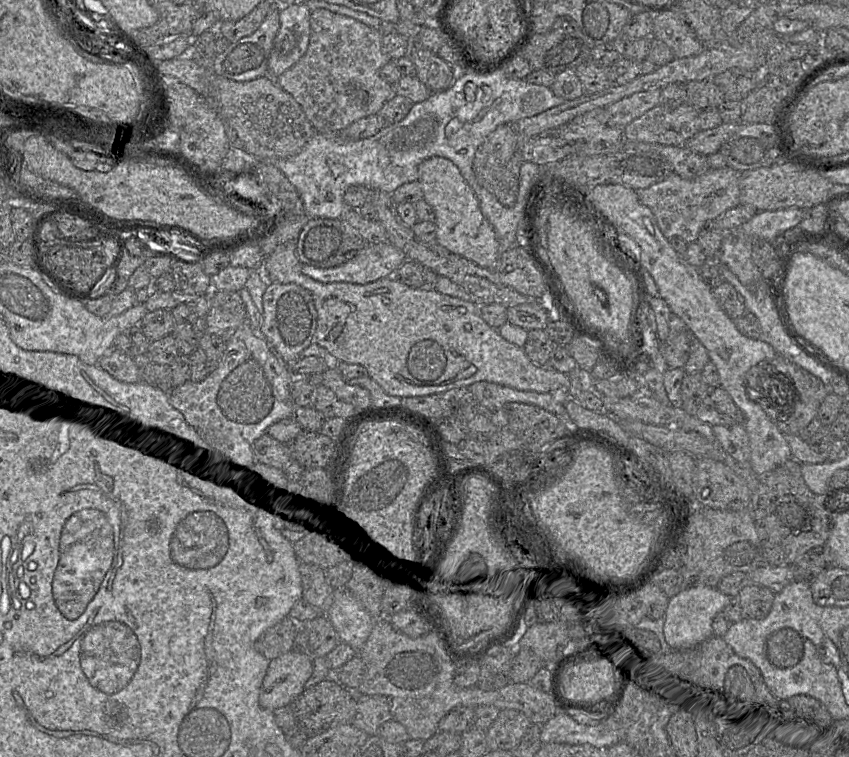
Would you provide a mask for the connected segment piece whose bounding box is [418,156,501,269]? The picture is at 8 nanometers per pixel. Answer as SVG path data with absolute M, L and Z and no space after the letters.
M429 157L418 166L418 181L423 190L423 199L435 212L436 242L480 267L495 269L501 255L501 243L458 167L447 158Z

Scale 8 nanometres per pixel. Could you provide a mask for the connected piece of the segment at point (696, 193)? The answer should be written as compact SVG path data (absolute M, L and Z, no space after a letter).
M725 167L721 169L709 169L703 175L687 180L673 172L661 182L644 189L636 190L636 194L640 202L651 210L662 234L667 239L679 237L686 243L692 243L697 241L700 230L707 222L716 220L726 211L740 205L739 174L740 172L735 169Z

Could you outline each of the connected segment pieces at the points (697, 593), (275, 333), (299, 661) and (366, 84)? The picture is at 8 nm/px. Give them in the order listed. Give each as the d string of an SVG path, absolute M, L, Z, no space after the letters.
M691 586L684 587L677 595L669 598L664 614L663 637L669 649L689 649L713 636L714 618L722 613L732 597L721 593L716 587Z
M271 283L263 294L261 332L274 352L284 361L293 362L315 341L317 311L312 294L294 283Z
M291 650L269 661L259 692L259 705L273 712L289 706L303 693L312 674L312 657Z
M327 9L311 11L310 39L305 54L291 68L274 79L301 106L316 133L339 135L356 120L377 114L383 104L395 94L393 85L380 77L380 69L390 61L383 52L381 37L379 30L353 18Z

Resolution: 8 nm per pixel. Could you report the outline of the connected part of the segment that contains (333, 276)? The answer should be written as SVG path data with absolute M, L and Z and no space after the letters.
M387 241L369 244L352 259L339 266L317 268L302 265L301 272L322 283L366 284L383 277L392 277L406 260L405 253Z

